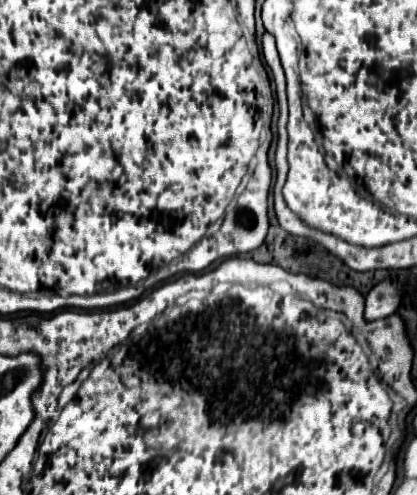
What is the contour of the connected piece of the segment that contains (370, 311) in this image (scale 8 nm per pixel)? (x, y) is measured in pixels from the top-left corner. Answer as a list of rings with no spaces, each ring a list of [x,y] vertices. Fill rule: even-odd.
[[[380,282],[366,296],[364,318],[368,322],[388,318],[390,314],[396,312],[398,304],[400,304],[400,288],[394,282]]]

